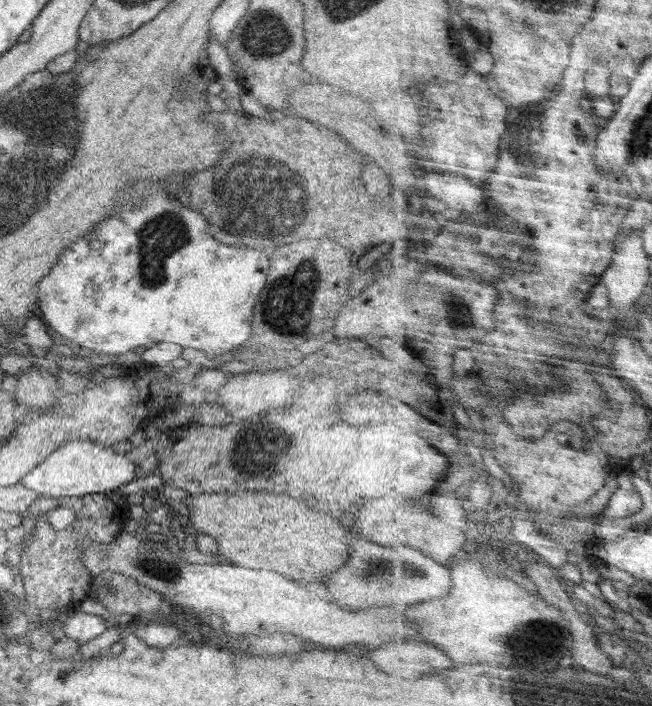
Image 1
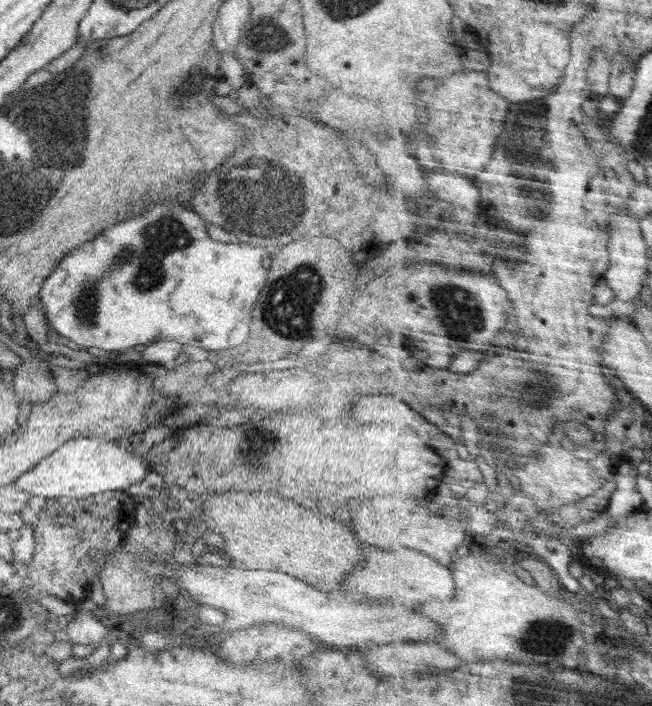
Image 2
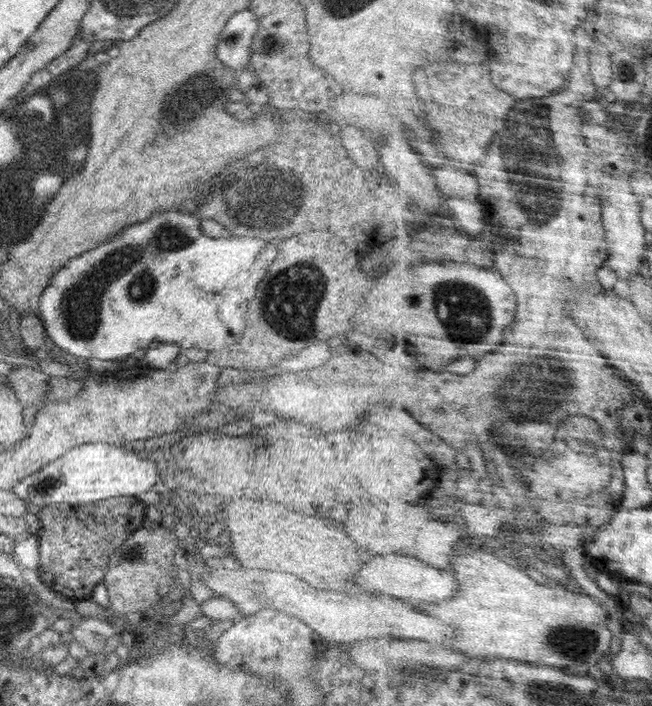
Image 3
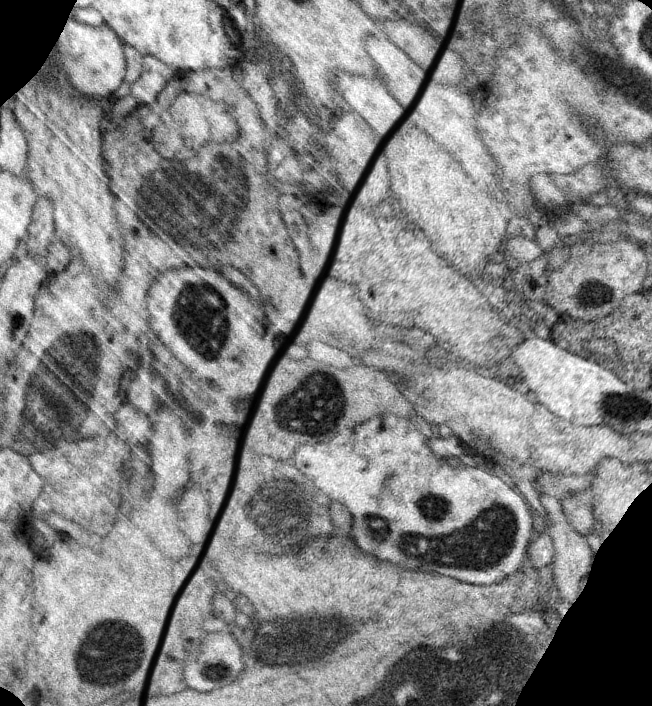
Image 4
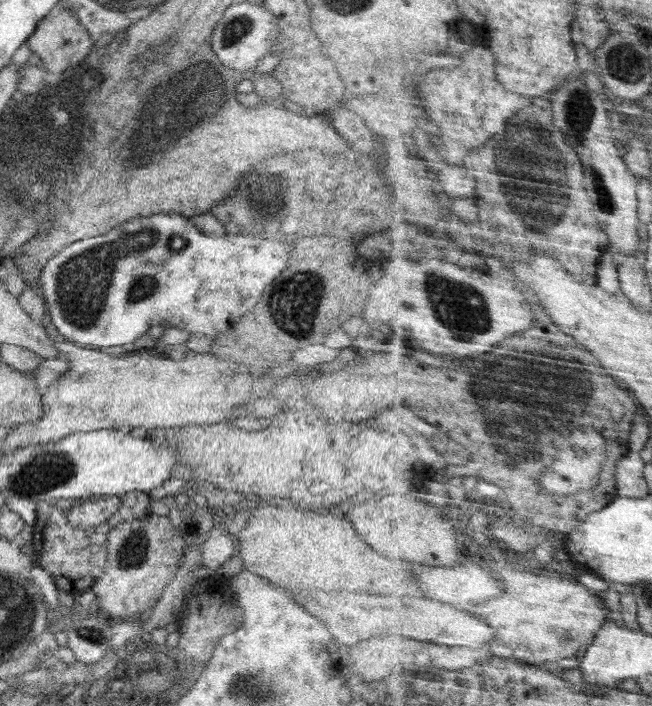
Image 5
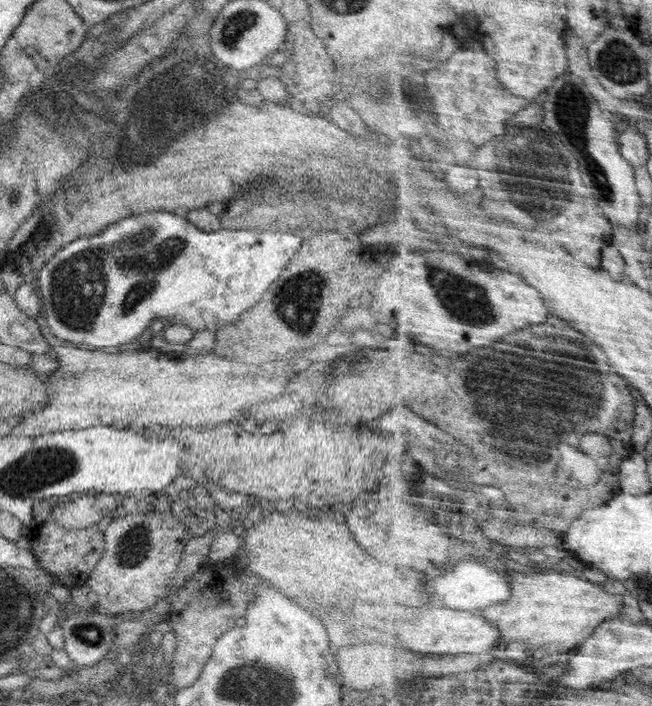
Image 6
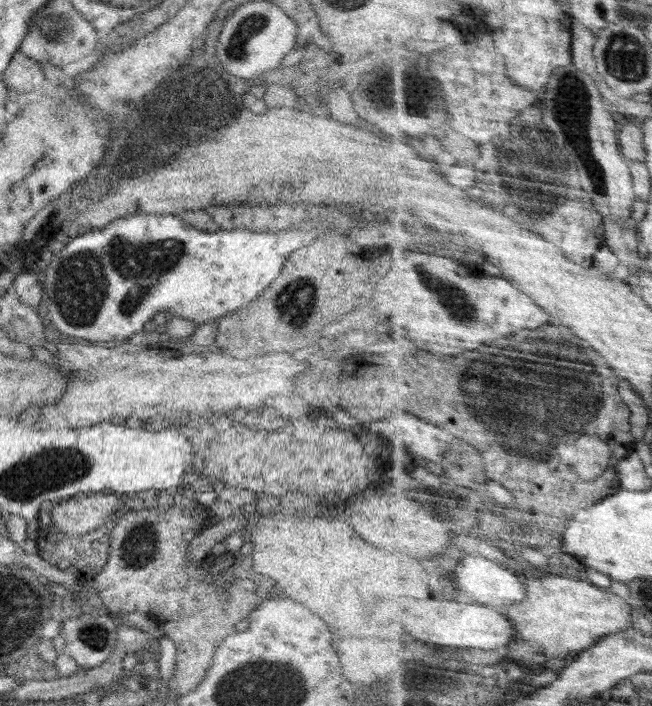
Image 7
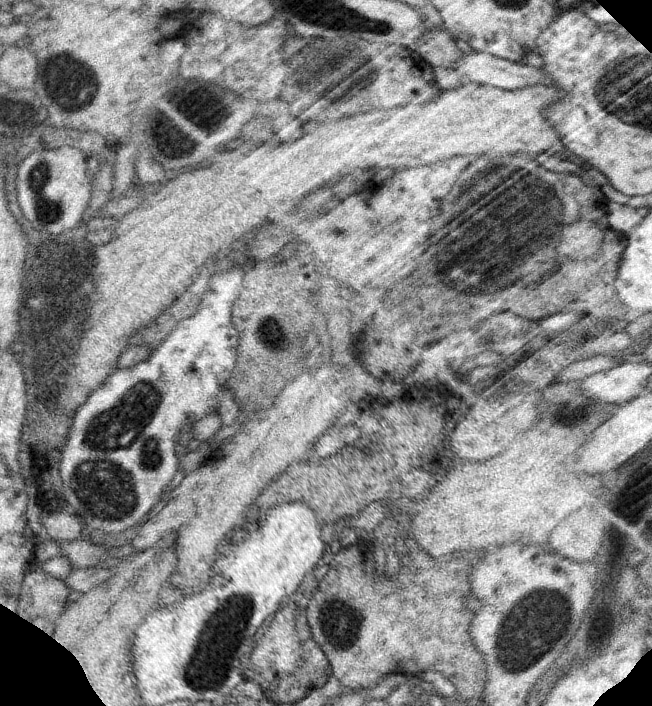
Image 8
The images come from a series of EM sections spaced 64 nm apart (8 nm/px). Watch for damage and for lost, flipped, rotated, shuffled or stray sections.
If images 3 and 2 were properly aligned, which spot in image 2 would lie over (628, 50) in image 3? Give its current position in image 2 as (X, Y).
(624, 45)

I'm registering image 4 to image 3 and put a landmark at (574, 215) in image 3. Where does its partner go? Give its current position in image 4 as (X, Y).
(53, 326)

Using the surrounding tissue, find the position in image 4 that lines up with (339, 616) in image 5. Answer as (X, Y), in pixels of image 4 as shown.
(453, 123)

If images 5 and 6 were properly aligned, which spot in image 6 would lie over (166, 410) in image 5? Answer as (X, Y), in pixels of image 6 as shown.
(165, 412)

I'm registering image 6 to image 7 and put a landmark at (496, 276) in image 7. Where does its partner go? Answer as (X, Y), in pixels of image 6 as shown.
(502, 270)

